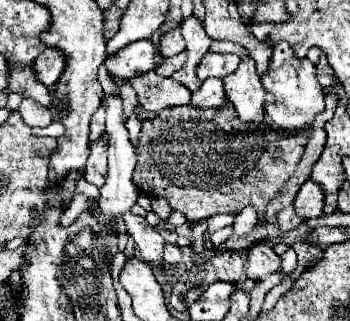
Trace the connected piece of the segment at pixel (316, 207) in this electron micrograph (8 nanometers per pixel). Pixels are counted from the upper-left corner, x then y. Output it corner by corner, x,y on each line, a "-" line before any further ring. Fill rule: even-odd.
308,180
306,184
302,184
296,200
296,214
300,218
316,218
324,214
324,192
320,188
320,184
316,184
314,180

